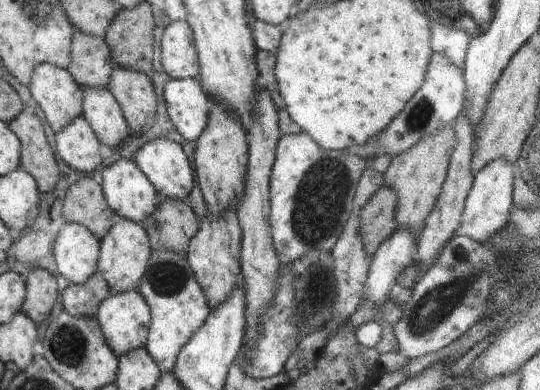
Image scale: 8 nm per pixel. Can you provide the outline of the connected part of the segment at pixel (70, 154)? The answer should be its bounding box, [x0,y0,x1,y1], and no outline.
[54,115,102,174]

